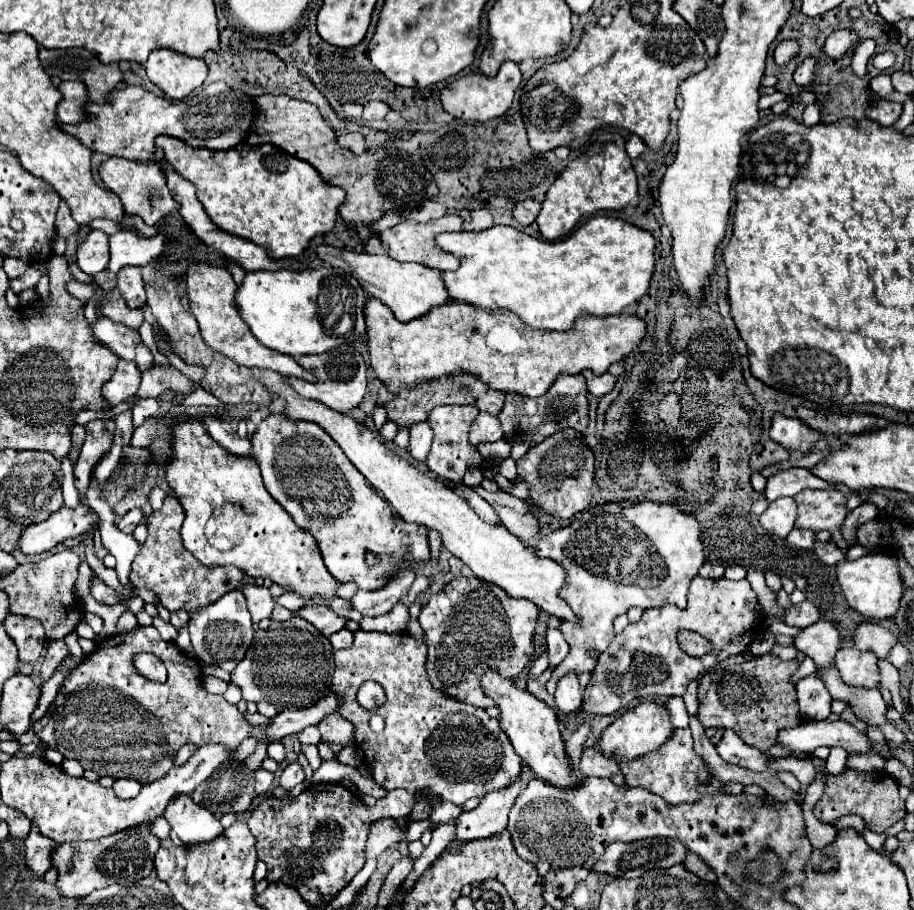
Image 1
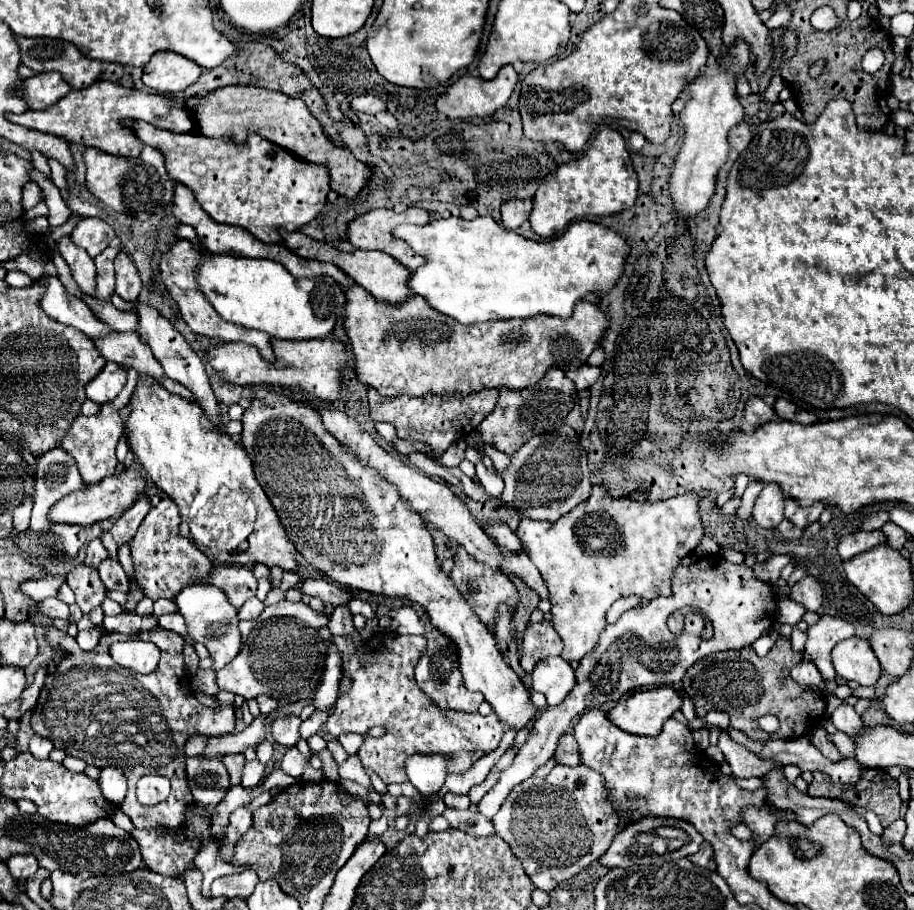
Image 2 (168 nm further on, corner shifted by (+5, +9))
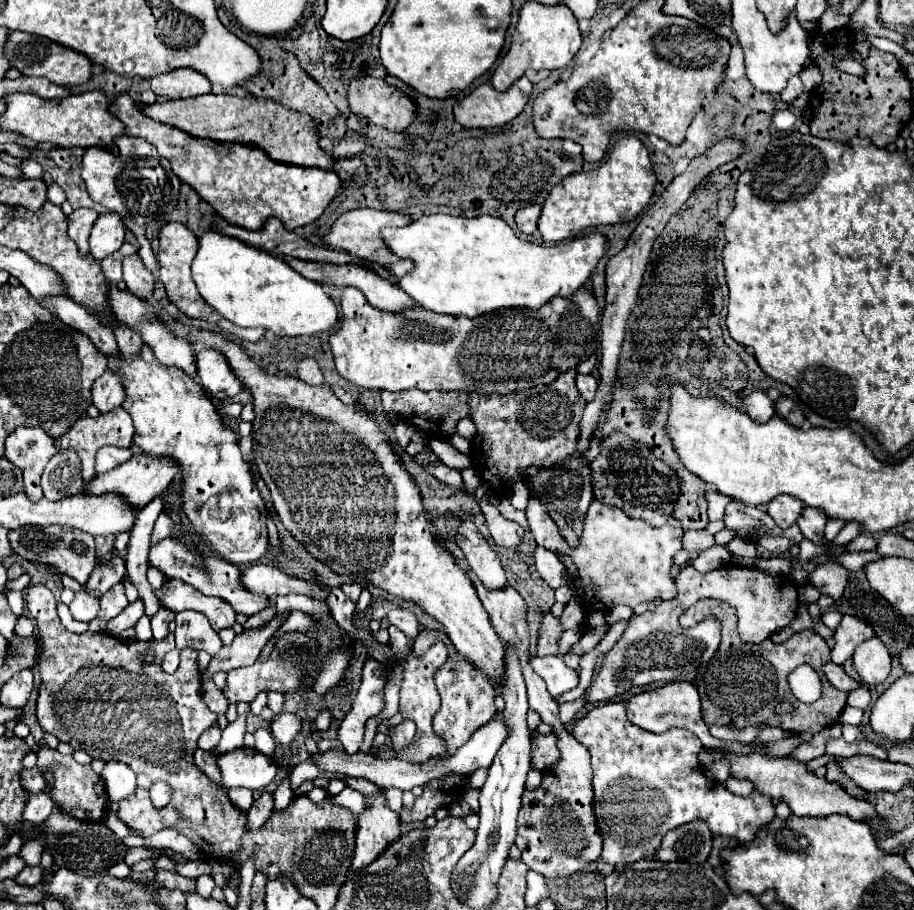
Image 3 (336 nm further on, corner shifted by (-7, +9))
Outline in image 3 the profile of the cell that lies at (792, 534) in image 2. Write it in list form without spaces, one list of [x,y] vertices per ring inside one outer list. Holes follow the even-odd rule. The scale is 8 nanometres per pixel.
[[[731,501],[727,505],[725,527],[735,529],[737,537],[751,539],[755,545],[761,545],[775,555],[789,551],[793,545],[799,545],[805,539],[797,525],[781,529],[773,523],[769,513],[763,513],[753,505],[741,505],[741,501]]]

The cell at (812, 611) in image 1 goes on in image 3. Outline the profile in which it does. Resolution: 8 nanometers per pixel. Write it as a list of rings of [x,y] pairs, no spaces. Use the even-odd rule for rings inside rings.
[[[825,563],[809,575],[809,581],[815,589],[821,591],[821,595],[829,595],[837,601],[847,585],[847,569],[837,563]]]

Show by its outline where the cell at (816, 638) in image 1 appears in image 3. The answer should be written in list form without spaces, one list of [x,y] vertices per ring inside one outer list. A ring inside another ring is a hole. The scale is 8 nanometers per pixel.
[[[845,615],[839,623],[839,627],[835,629],[835,645],[831,649],[831,661],[837,663],[837,665],[843,665],[847,659],[851,659],[855,647],[867,639],[871,639],[875,633],[873,629],[857,619],[857,617],[851,617],[851,615]]]

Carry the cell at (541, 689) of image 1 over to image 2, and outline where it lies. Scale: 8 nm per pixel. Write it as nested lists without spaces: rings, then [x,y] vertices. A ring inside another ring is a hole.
[[[549,621],[529,623],[521,645],[521,667],[525,673],[531,673],[537,661],[551,655],[561,655],[561,639],[557,637],[553,625]]]

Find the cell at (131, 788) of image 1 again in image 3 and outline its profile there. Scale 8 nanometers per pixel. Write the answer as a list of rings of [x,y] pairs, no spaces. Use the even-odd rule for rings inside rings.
[[[109,761],[105,765],[101,779],[105,779],[105,791],[109,801],[123,801],[137,787],[137,779],[131,767],[117,761]]]

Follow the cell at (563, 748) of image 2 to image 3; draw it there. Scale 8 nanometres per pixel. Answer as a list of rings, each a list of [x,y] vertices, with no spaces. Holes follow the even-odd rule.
[[[531,731],[531,739],[537,741],[537,749],[531,751],[531,767],[533,769],[549,769],[549,765],[555,765],[561,755],[557,749],[557,735],[537,735],[537,731]]]

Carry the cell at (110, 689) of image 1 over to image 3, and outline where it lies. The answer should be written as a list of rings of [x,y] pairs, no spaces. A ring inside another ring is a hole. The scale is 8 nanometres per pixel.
[[[43,585],[29,587],[25,595],[25,603],[29,615],[35,619],[35,625],[39,625],[41,655],[37,657],[37,663],[41,669],[41,687],[37,699],[37,719],[43,731],[55,735],[63,743],[69,743],[75,751],[85,751],[93,759],[121,761],[135,771],[139,785],[133,795],[129,795],[119,803],[119,819],[125,821],[131,829],[135,829],[141,837],[149,837],[161,831],[163,827],[171,827],[183,833],[193,843],[201,845],[199,849],[207,857],[233,859],[239,849],[237,845],[241,841],[241,835],[245,833],[247,817],[229,801],[227,791],[213,785],[205,777],[205,773],[201,773],[193,765],[191,759],[191,749],[197,749],[199,735],[217,723],[217,715],[209,711],[209,707],[201,699],[201,672],[197,664],[197,651],[189,647],[181,649],[179,669],[169,675],[161,669],[161,661],[165,651],[175,649],[173,633],[169,633],[161,641],[151,639],[151,641],[131,641],[131,643],[121,643],[113,635],[107,635],[103,631],[71,633],[61,625],[57,617],[57,601],[53,593]],[[143,651],[153,653],[155,663],[151,665],[141,663],[137,655]],[[157,779],[163,779],[173,787],[171,805],[163,809],[153,807],[149,799],[149,787]]]

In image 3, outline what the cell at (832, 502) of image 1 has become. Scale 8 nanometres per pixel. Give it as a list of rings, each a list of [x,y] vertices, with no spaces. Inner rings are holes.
[[[805,507],[801,511],[801,517],[797,519],[797,525],[799,523],[801,523],[801,533],[805,539],[811,539],[813,543],[823,541],[823,531],[825,531],[825,523],[827,523],[825,513],[821,513],[819,509]]]

